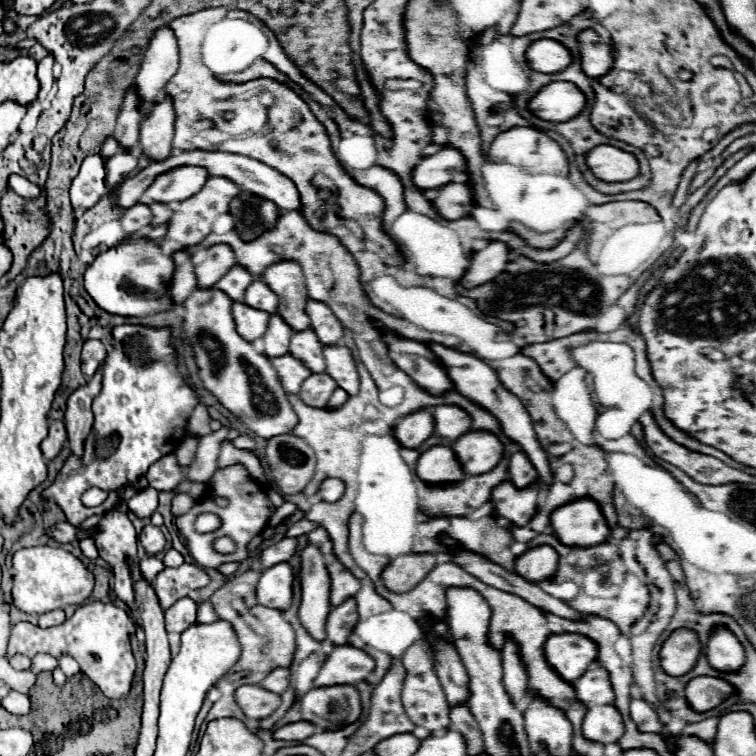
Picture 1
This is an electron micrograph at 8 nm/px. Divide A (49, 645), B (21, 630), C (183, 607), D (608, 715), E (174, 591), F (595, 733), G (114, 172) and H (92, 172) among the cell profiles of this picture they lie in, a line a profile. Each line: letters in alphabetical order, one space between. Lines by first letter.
A B
C
D F
E
G
H

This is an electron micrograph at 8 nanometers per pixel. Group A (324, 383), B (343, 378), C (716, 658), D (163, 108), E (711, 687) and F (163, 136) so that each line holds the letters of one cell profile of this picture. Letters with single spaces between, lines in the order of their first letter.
A
B
C
D F
E

